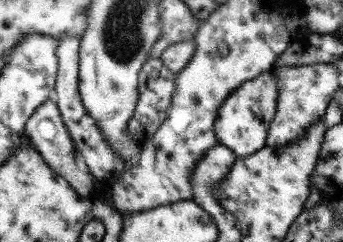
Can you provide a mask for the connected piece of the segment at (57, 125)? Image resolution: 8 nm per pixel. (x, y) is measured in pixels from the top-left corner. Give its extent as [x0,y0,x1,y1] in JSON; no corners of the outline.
[25,97,94,199]

